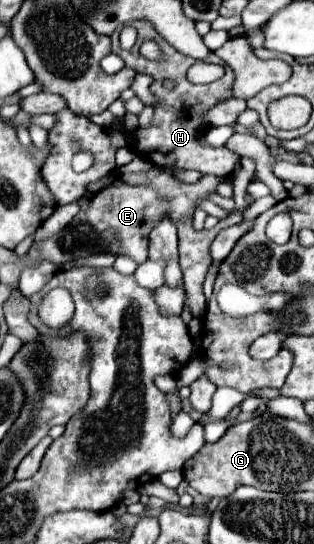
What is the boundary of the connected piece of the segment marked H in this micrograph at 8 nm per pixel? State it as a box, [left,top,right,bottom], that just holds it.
[111,19,239,177]

